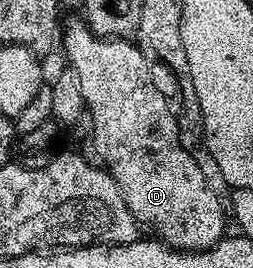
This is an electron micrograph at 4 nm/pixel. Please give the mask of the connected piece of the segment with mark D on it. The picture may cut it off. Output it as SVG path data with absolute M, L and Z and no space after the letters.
M78 18L78 20L70 20L67 22L65 21L64 24L64 31L61 33L60 36L60 48L63 48L64 51L66 51L66 60L72 66L72 71L74 73L74 76L78 81L80 82L80 94L84 94L84 102L86 103L86 111L90 112L92 114L92 122L94 123L94 145L96 146L96 150L101 154L102 156L102 164L105 165L105 167L108 169L110 176L112 179L116 182L116 186L120 186L120 194L124 194L124 202L128 202L128 210L132 210L132 214L135 216L136 219L138 219L139 225L145 226L146 224L148 227L151 228L153 235L157 237L161 243L166 244L169 246L169 248L176 248L179 252L205 252L206 249L210 248L214 244L218 243L219 240L223 239L224 233L227 231L226 228L226 218L228 222L228 216L226 213L226 216L224 213L222 213L222 204L220 201L218 201L219 193L215 191L215 189L210 188L208 186L208 182L204 182L204 174L200 174L200 166L196 166L196 162L192 158L192 154L188 154L188 150L184 150L184 146L180 142L180 138L178 137L178 118L175 112L175 109L172 107L171 101L170 104L168 101L166 101L166 96L164 93L161 92L160 89L158 89L158 84L156 81L154 81L154 76L152 73L150 73L150 68L152 68L151 61L148 61L144 58L144 54L139 50L137 43L131 42L129 39L126 38L100 38L97 36L94 31L90 28L89 24L86 23L85 19Z

